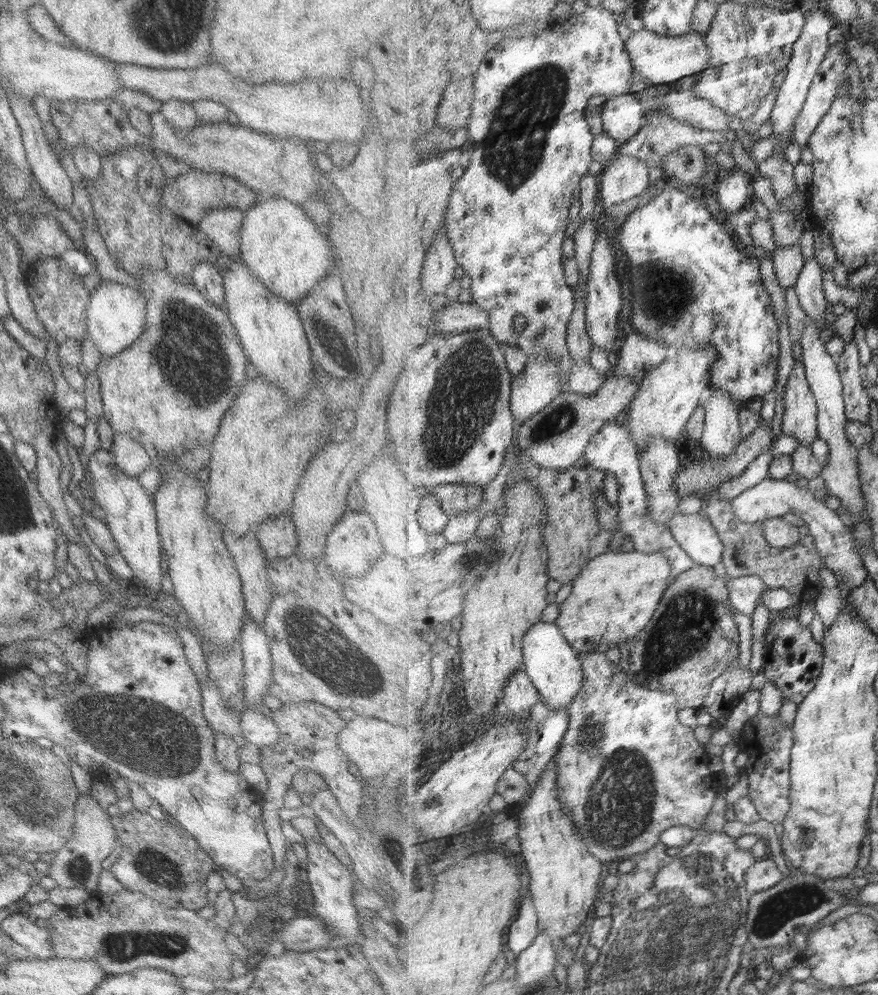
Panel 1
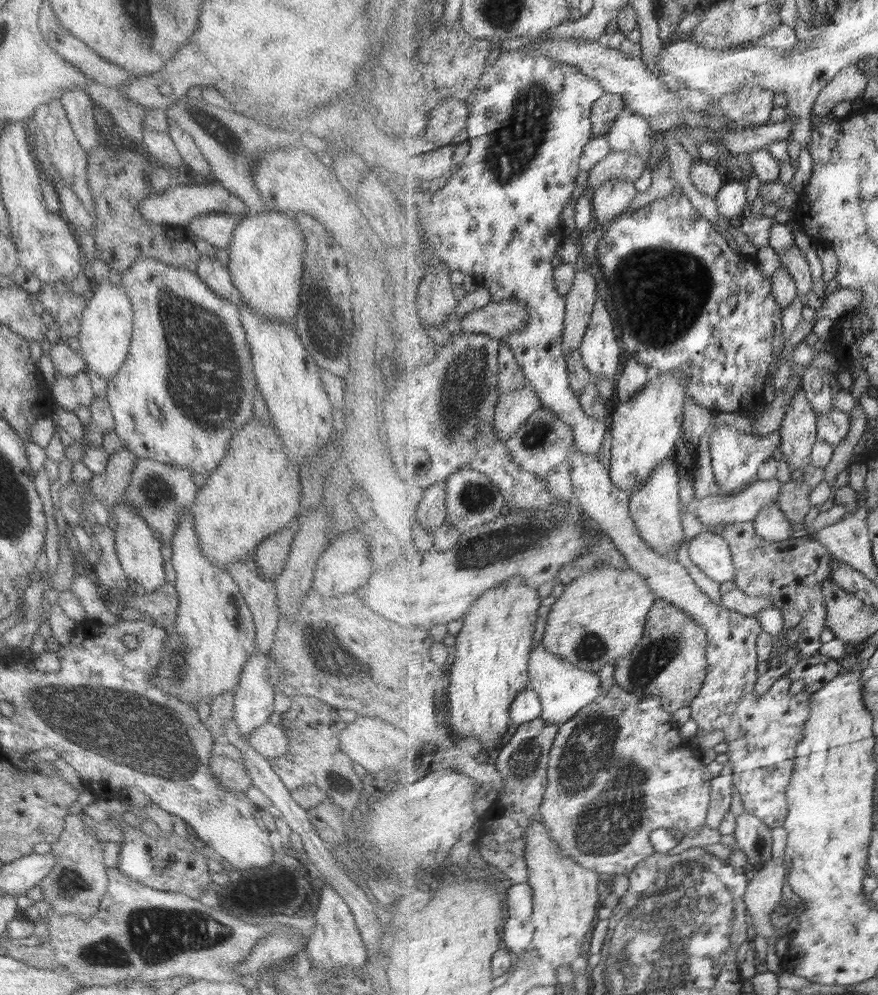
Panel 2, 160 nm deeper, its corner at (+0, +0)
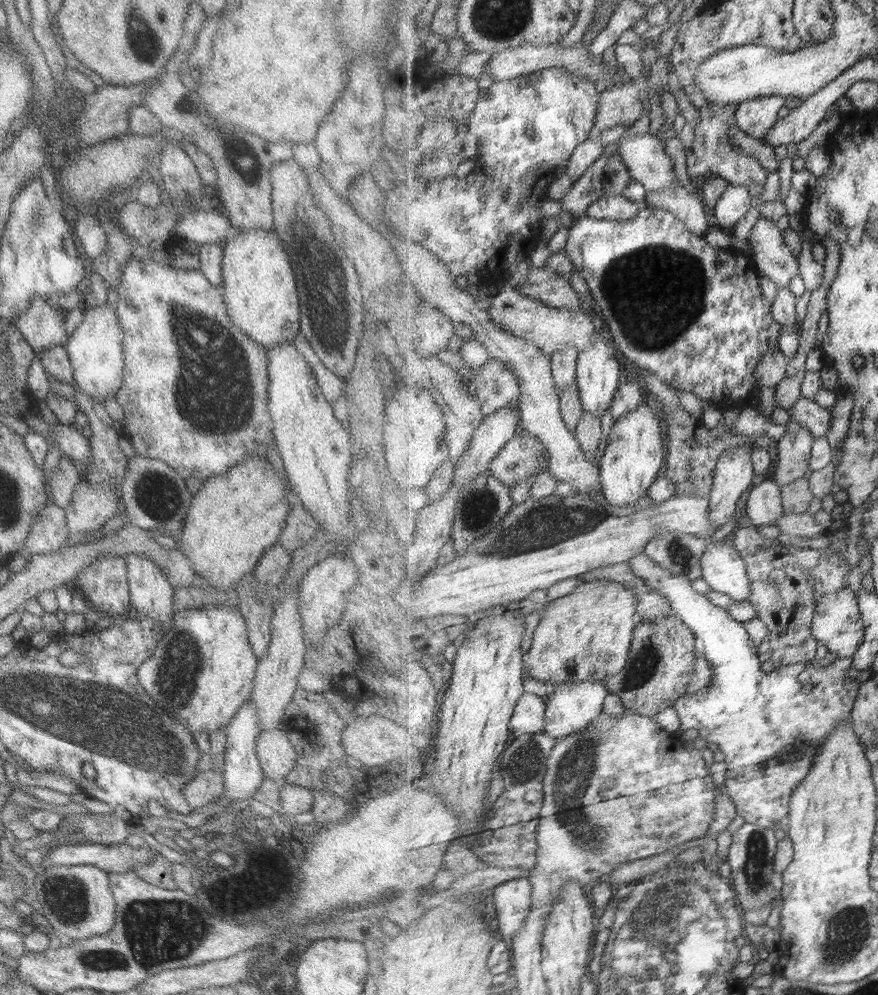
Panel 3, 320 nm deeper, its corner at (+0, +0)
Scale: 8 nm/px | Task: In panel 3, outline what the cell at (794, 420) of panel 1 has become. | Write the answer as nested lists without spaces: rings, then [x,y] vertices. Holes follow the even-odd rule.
[[[792,416],[787,425],[787,432],[778,441],[778,461],[770,476],[781,487],[807,476],[816,440],[812,431],[801,426]]]

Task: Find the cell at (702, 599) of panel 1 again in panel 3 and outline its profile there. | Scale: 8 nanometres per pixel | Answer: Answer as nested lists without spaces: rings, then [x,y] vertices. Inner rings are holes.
[[[665,615],[655,622],[638,621],[628,665],[619,674],[608,676],[603,683],[610,694],[619,696],[623,709],[654,717],[685,696],[694,677],[698,647],[700,641],[693,630],[678,617]]]

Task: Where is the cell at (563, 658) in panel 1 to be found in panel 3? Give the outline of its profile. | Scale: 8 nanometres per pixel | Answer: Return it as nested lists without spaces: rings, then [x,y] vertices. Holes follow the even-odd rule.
[[[571,682],[569,684],[553,684],[548,687],[546,708],[546,730],[545,732],[561,740],[584,730],[590,726],[604,712],[604,702],[610,695],[608,686],[602,682]]]

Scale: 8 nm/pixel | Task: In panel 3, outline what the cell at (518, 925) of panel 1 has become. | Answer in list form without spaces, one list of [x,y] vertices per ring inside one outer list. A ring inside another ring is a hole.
[[[529,875],[493,889],[492,902],[497,916],[495,926],[499,927],[503,940],[510,945],[515,933],[524,929],[526,918],[532,910],[532,894]]]

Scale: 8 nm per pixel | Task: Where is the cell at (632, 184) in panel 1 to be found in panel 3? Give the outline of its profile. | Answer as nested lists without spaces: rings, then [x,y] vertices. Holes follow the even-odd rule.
[[[624,194],[603,195],[588,208],[586,214],[598,219],[627,222],[639,214],[642,205],[629,200]]]

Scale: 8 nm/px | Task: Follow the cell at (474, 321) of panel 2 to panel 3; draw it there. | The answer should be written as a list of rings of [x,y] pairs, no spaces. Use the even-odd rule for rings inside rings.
[[[509,282],[503,283],[499,292],[494,294],[488,311],[492,321],[499,328],[535,344],[550,356],[564,346],[572,346],[572,344],[581,353],[587,350],[598,336],[596,323],[591,319],[589,312],[547,306],[535,298],[521,294]]]

